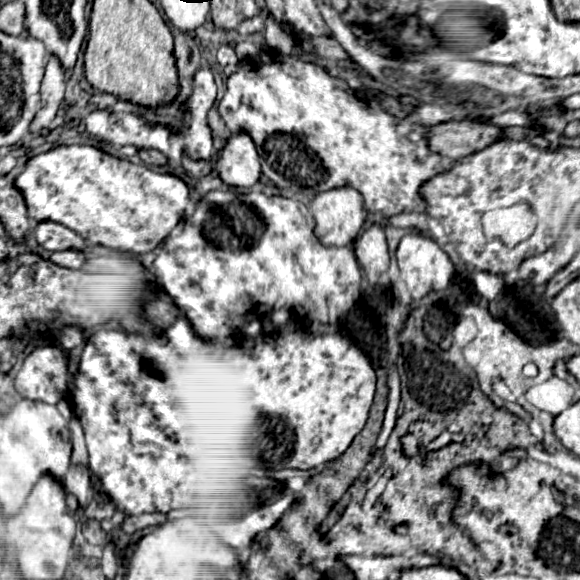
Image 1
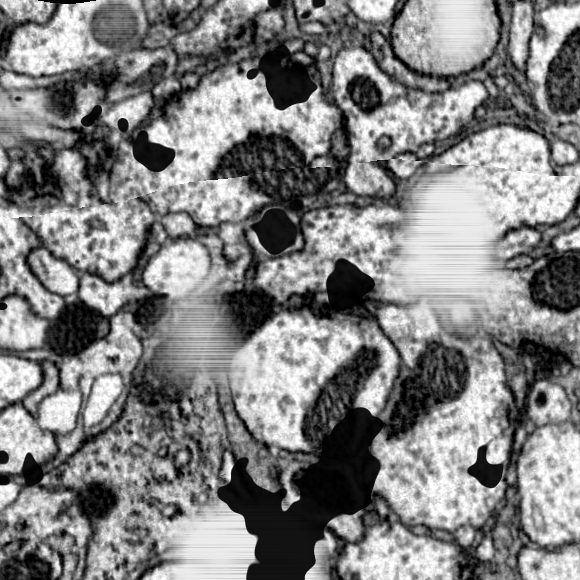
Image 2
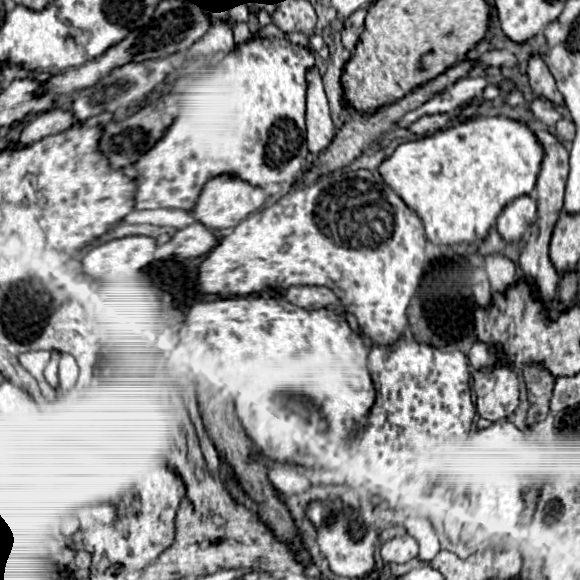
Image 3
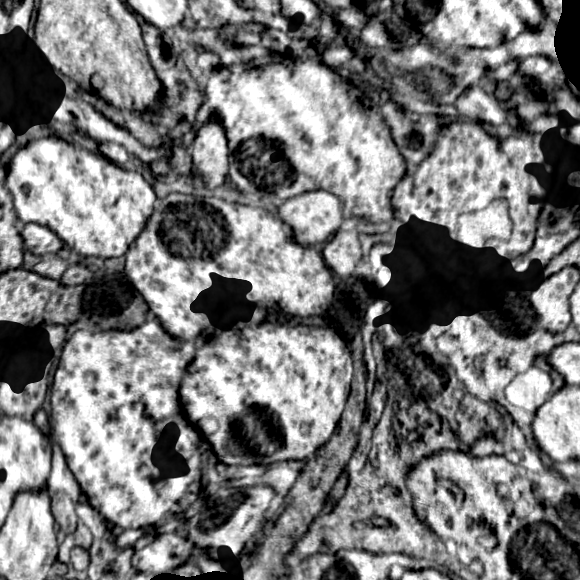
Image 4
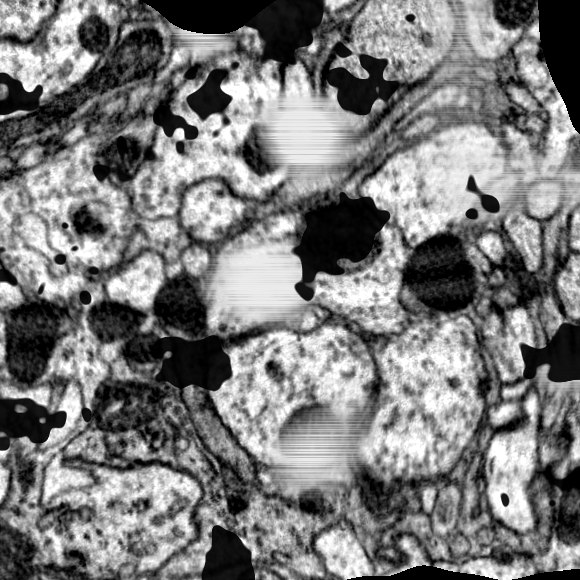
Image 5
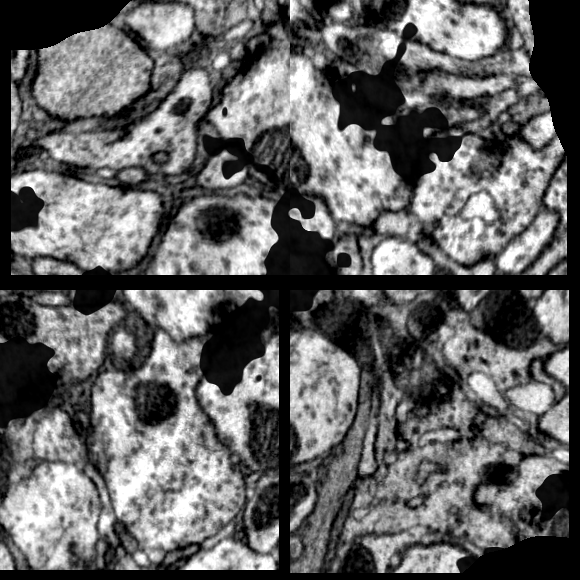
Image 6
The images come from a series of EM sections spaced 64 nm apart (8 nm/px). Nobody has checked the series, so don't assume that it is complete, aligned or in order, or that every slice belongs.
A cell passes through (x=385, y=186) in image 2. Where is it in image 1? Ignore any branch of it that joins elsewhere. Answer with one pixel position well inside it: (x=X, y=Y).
(x=239, y=162)

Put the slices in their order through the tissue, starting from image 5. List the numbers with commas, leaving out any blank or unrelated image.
5, 3, 4, 1, 6, 2

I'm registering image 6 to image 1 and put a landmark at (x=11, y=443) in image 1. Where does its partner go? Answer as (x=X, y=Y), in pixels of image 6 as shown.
(x=38, y=502)

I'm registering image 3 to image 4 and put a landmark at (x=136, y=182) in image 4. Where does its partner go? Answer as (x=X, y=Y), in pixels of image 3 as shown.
(x=403, y=159)

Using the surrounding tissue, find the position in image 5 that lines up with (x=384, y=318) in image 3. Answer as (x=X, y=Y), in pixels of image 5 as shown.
(x=378, y=309)

